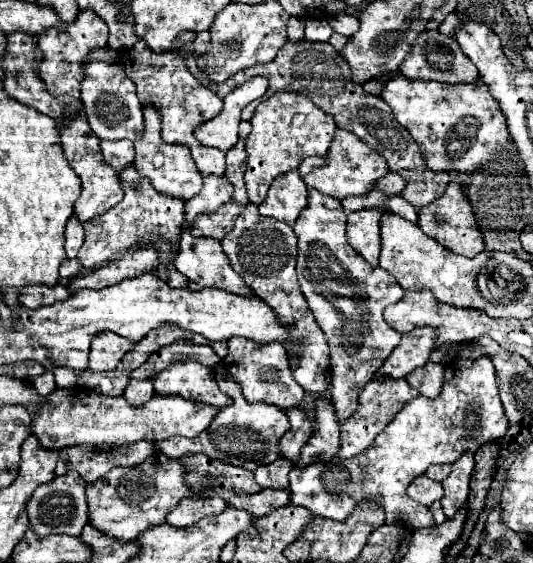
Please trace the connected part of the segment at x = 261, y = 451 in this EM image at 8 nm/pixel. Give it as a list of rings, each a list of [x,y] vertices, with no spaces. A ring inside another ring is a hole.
[[[222,366],[216,368],[216,380],[218,380],[220,390],[224,394],[230,394],[234,404],[222,408],[222,412],[216,416],[216,420],[212,420],[212,426],[208,426],[208,430],[204,430],[200,436],[196,436],[196,438],[182,438],[182,436],[168,438],[158,444],[158,450],[170,458],[208,454],[214,460],[220,460],[220,462],[232,464],[232,466],[242,466],[246,470],[256,470],[258,466],[264,466],[264,464],[280,458],[278,440],[290,426],[286,412],[276,406],[264,406],[262,402],[258,402],[256,406],[248,404],[246,398],[242,396],[240,386],[236,386],[236,382],[232,382],[232,378],[228,378],[228,374],[224,374]]]

